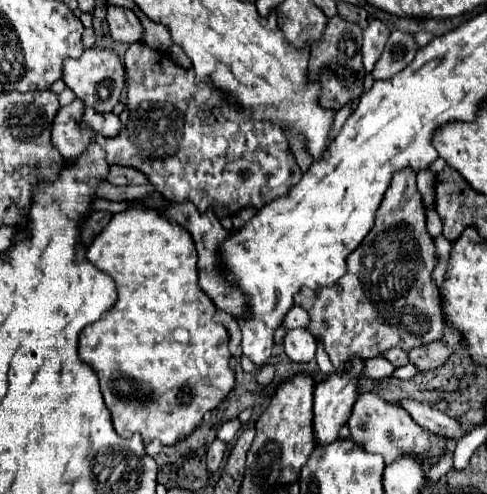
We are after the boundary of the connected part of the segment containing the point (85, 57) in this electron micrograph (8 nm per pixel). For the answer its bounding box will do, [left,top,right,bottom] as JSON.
[62,49,126,113]

